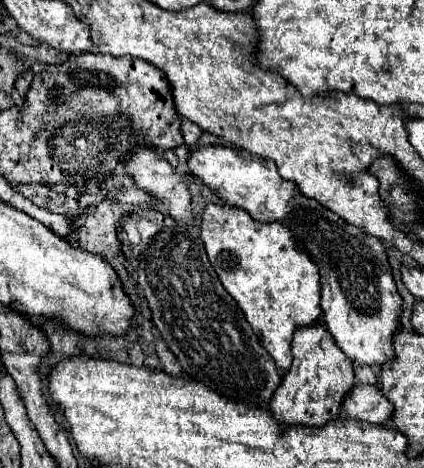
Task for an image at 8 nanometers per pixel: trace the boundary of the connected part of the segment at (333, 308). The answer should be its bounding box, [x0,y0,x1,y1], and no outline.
[189,146,401,366]

